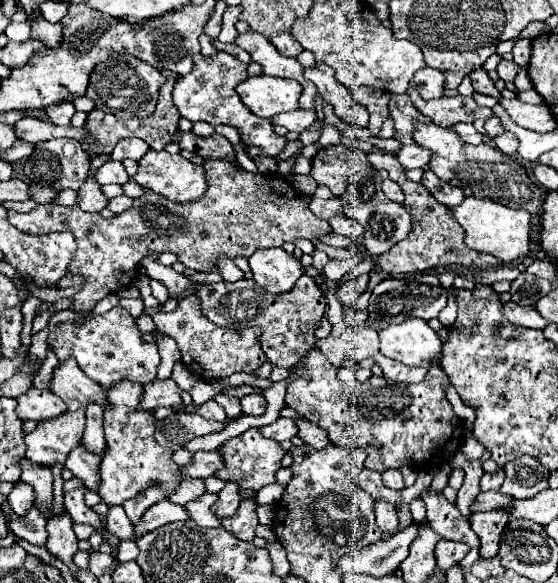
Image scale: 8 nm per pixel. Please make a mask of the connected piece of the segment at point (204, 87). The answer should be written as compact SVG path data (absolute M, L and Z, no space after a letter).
M219 51L213 57L197 55L195 63L193 63L193 71L183 77L177 77L175 87L173 87L173 103L179 109L181 117L185 117L189 121L207 121L213 127L219 123L233 125L235 129L239 129L241 141L245 145L257 145L263 149L265 155L277 157L285 149L287 139L279 137L273 131L273 123L269 119L249 113L245 103L239 99L235 87L245 79L247 79L247 65L241 63L237 57L223 53L223 51Z

